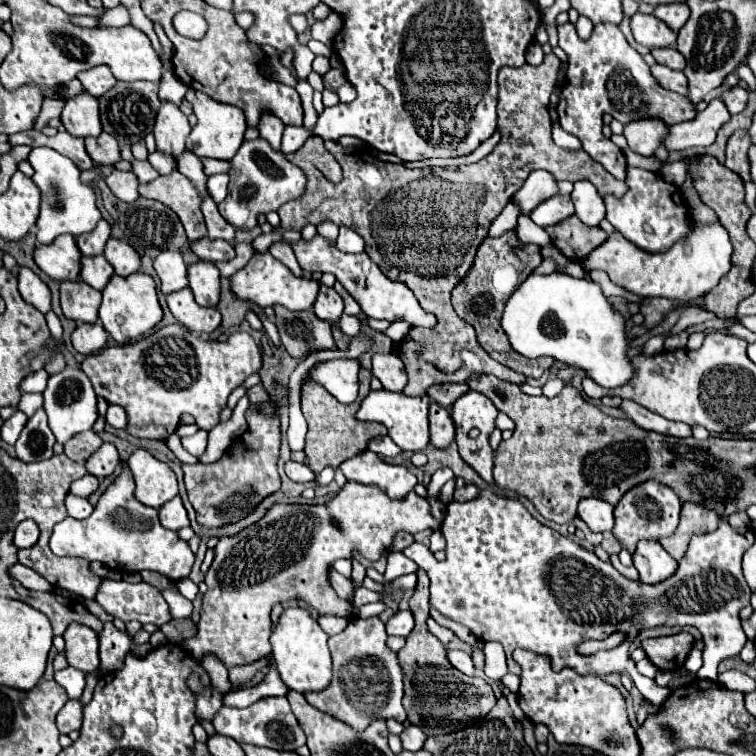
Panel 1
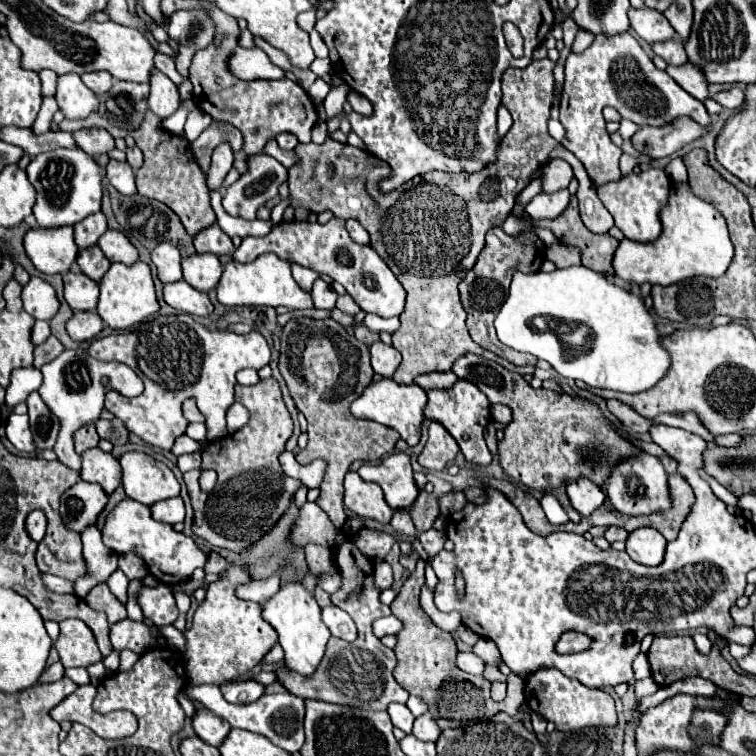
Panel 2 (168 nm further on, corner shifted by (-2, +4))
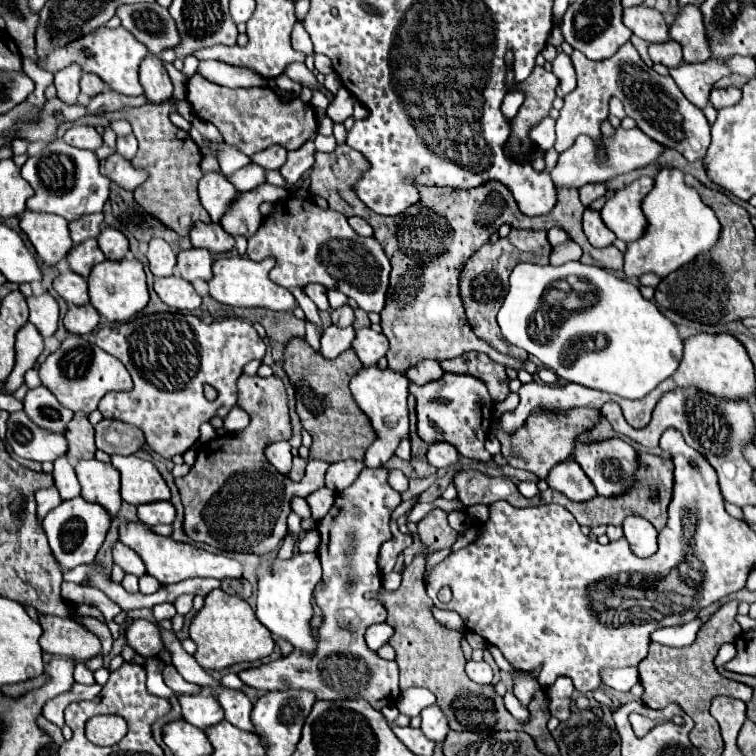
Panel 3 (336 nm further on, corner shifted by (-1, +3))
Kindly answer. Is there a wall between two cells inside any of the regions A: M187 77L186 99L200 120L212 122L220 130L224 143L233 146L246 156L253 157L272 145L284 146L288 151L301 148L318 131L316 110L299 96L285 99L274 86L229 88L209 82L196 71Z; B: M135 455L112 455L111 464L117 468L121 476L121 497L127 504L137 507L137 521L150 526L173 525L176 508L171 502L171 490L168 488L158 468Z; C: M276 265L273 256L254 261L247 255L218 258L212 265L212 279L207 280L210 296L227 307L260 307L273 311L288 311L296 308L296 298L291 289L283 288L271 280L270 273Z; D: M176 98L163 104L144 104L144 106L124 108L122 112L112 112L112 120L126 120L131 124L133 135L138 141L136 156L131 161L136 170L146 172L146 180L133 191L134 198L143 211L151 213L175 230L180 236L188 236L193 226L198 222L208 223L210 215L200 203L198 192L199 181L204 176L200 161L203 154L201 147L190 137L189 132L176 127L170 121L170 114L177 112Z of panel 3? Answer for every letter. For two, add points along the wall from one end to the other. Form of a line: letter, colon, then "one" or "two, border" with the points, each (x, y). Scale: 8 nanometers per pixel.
A: one
B: two, border (170, 500), (158, 500), (141, 503), (136, 506)
C: one
D: one

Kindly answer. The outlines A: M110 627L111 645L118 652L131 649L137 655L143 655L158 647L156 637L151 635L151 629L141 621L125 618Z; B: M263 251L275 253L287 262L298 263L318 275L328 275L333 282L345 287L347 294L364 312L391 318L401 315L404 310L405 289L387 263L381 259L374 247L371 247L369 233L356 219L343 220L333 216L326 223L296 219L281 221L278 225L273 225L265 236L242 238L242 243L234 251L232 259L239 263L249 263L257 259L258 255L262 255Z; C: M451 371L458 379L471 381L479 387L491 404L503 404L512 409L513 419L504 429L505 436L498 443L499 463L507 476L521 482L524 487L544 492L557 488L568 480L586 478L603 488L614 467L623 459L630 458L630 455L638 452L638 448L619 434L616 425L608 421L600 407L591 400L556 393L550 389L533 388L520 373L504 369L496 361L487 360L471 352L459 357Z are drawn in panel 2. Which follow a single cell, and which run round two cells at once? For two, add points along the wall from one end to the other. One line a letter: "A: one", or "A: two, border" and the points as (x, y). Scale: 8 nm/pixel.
A: one
B: two, border (346, 220), (345, 227), (348, 234), (360, 244), (369, 244)
C: one

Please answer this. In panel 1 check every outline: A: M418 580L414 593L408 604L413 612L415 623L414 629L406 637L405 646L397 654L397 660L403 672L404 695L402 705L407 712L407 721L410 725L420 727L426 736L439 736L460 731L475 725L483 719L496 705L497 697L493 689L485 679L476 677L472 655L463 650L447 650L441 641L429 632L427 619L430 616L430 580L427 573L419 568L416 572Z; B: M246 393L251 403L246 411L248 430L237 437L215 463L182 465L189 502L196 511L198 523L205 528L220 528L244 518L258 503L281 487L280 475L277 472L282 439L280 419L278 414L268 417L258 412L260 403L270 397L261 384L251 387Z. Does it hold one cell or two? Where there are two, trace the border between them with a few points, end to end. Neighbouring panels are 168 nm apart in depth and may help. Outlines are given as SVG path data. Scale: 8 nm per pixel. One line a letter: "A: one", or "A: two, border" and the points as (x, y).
A: two, border (446, 649), (448, 660), (458, 670), (464, 674), (474, 675)
B: one

